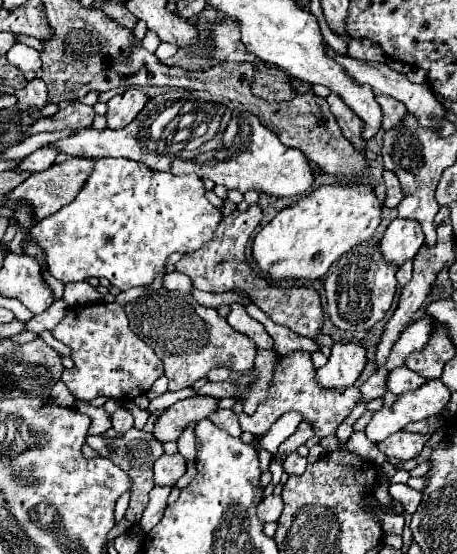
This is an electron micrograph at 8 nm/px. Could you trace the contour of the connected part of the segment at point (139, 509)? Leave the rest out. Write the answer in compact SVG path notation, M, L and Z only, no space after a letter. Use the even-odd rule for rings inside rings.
M131 428L129 432L125 432L123 436L119 438L105 438L105 436L87 436L87 444L103 458L113 458L115 464L119 464L133 480L133 486L131 486L131 502L129 502L129 508L127 508L127 522L131 526L139 524L141 516L143 516L143 510L149 502L149 492L153 490L155 482L153 482L153 464L159 456L163 456L163 446L159 440L155 440L153 434L145 432L145 430L137 430L137 428Z

